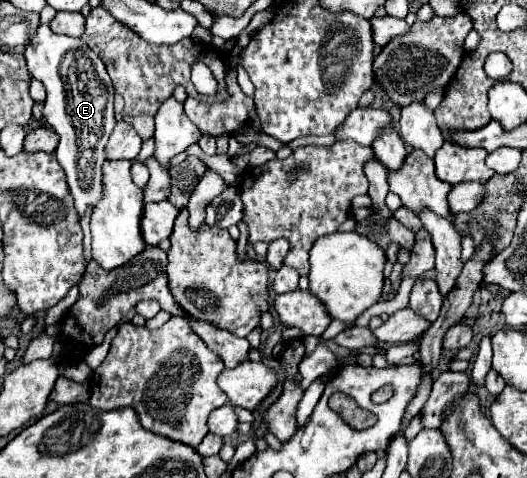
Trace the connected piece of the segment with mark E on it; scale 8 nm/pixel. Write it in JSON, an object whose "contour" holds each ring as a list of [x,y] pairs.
{"contour":[[[39,25],[37,33],[25,49],[29,73],[39,79],[47,89],[47,101],[43,115],[47,125],[61,137],[55,149],[55,159],[67,175],[67,185],[75,201],[75,211],[83,217],[89,209],[95,209],[99,197],[103,197],[101,167],[105,161],[103,149],[115,127],[113,119],[113,85],[105,71],[103,61],[83,43],[67,35],[57,35],[49,25]]]}

